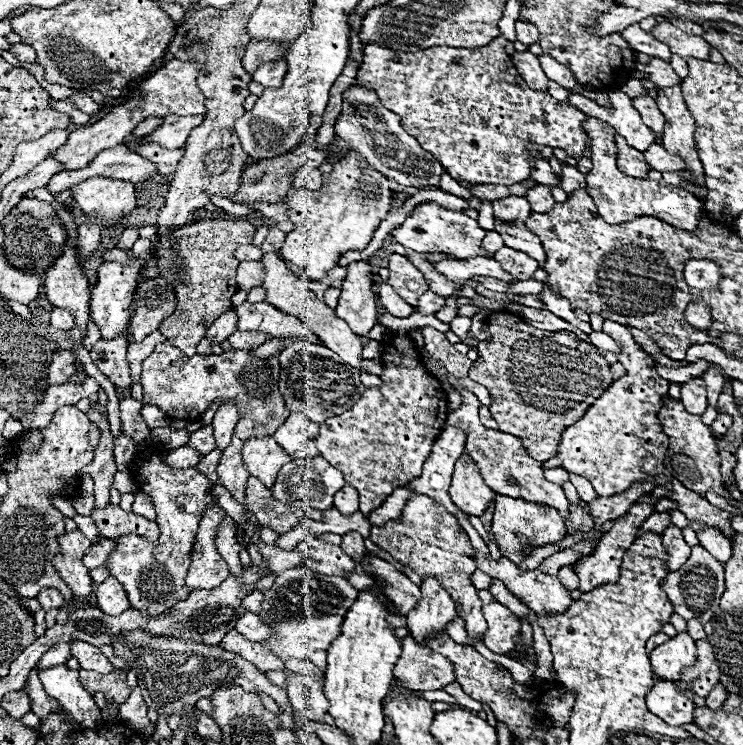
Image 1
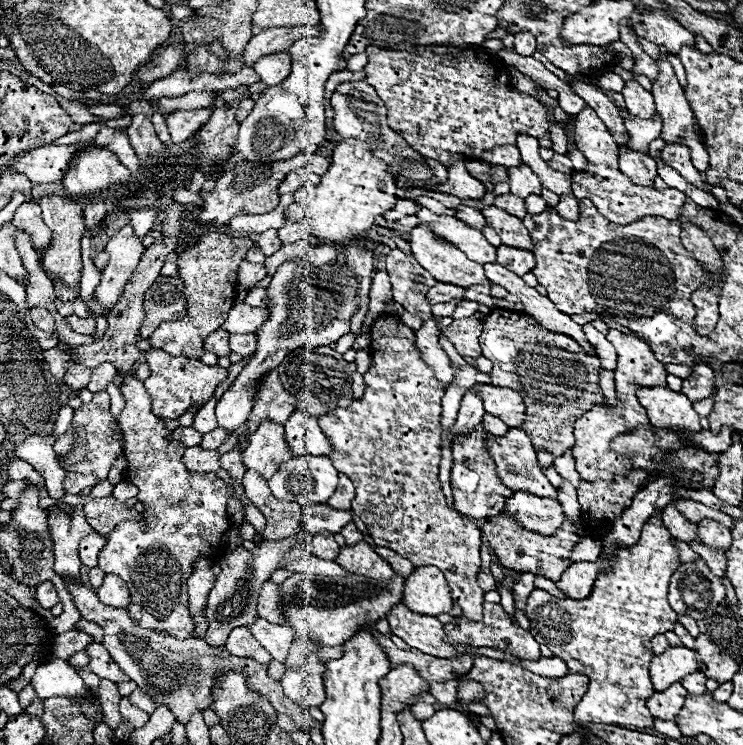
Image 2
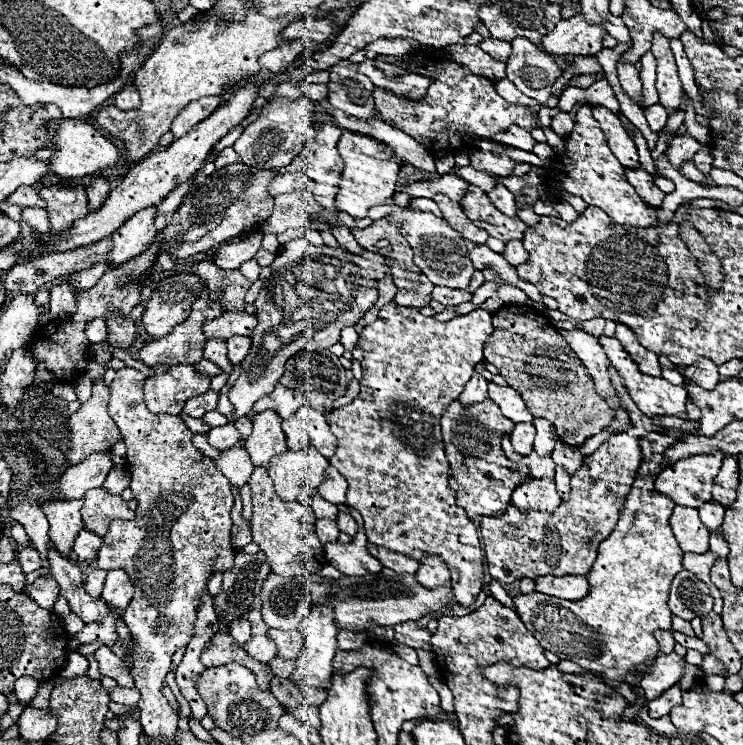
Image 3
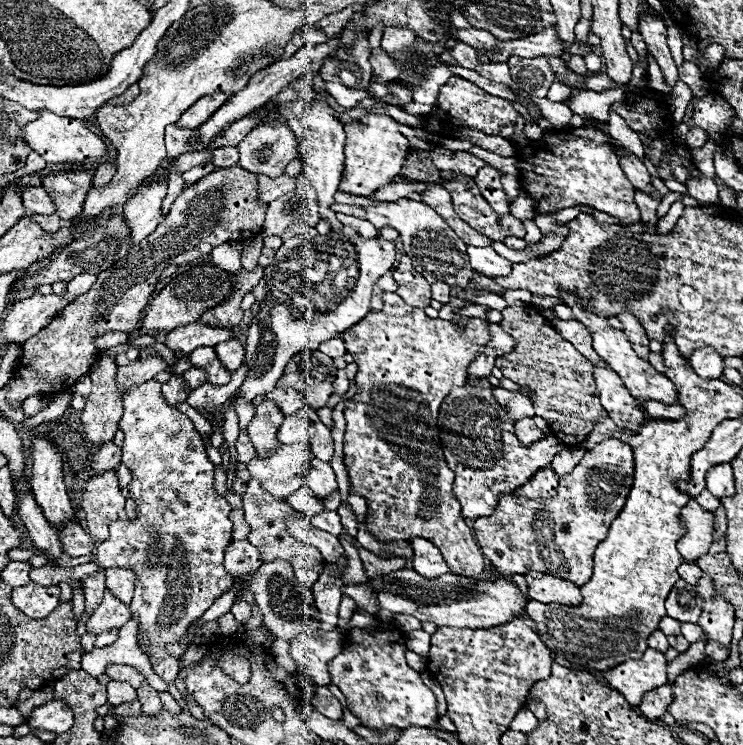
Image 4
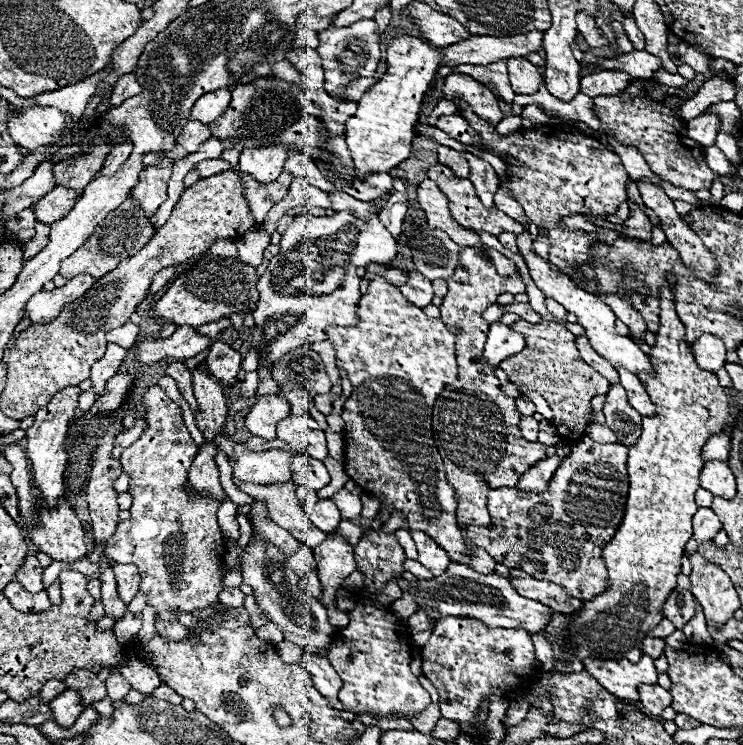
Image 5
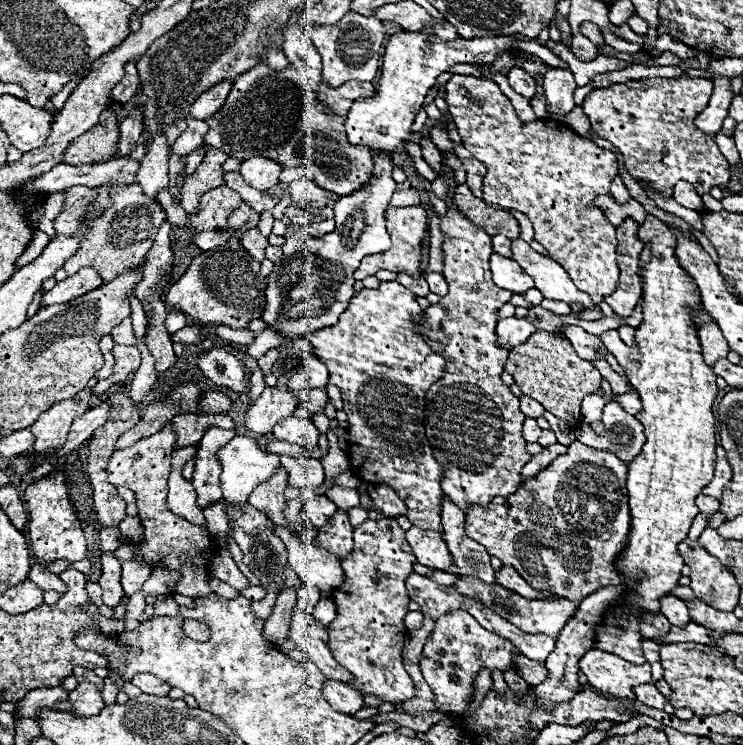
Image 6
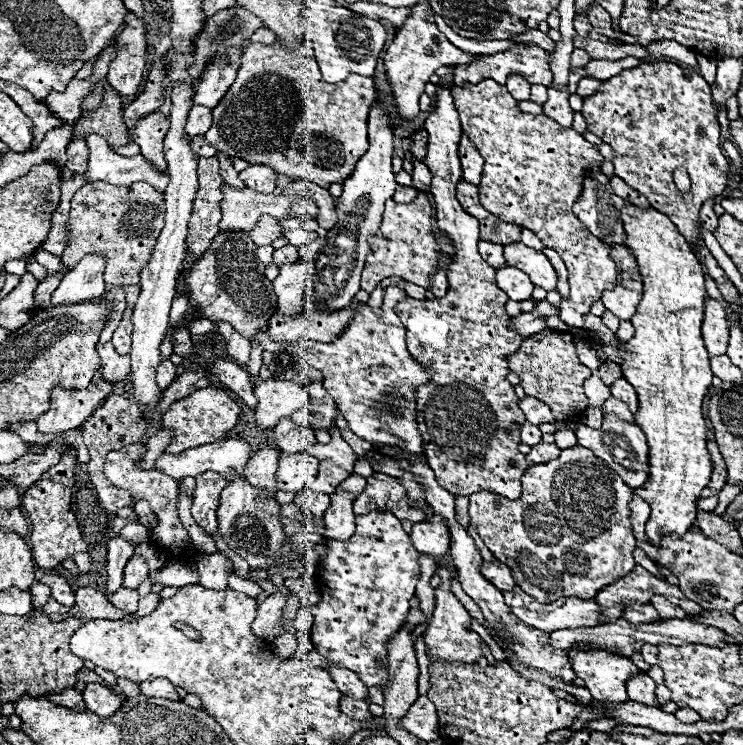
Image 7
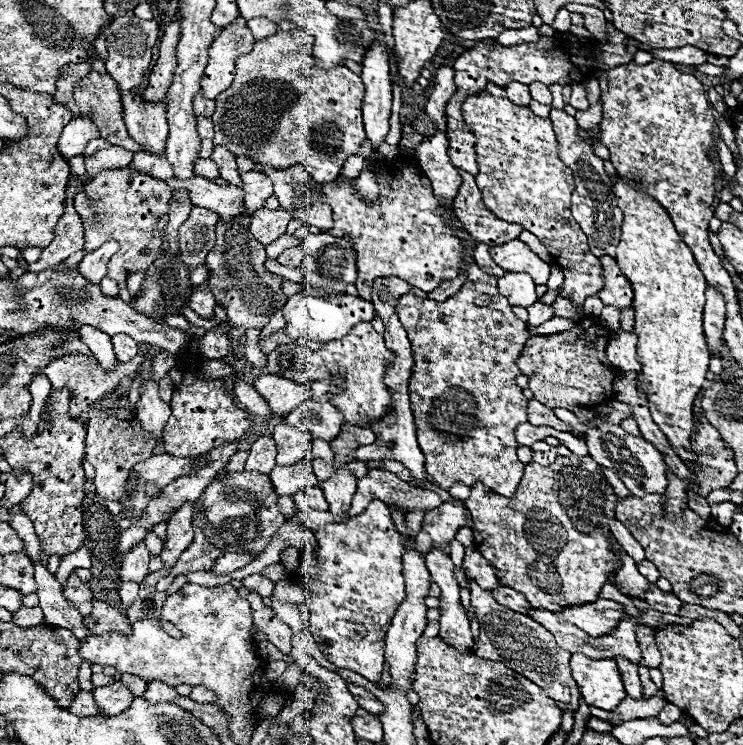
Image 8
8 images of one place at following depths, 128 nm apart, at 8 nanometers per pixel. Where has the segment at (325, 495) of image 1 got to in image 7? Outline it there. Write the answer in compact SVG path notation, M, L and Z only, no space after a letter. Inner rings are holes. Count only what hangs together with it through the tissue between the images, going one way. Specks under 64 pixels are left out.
M226 438L226 440L212 442L212 444L204 444L200 448L192 448L188 452L182 452L180 456L162 454L156 460L154 466L160 468L164 474L172 476L174 480L182 480L182 478L188 478L188 476L198 476L200 472L206 472L206 470L214 470L214 472L222 474L224 478L228 478L230 482L234 482L238 478L244 478L244 468L246 468L250 458L252 458L252 446L250 446L248 440L244 440L244 438Z

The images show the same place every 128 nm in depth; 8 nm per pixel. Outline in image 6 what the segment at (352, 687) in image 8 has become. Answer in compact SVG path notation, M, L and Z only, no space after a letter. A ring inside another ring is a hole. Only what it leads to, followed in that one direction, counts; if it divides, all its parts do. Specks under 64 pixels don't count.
M292 608L290 614L290 634L288 638L296 644L296 648L310 654L310 660L320 668L320 672L330 680L340 680L348 684L352 680L352 674L346 672L330 654L330 648L326 644L328 632L326 628L314 618L314 614L308 614L300 608Z

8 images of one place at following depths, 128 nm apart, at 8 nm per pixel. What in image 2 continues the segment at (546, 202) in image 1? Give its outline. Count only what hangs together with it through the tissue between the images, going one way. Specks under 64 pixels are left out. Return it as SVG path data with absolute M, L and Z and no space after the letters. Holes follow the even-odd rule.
M528 196L526 198L526 208L528 208L528 214L536 214L536 212L544 212L544 208L548 208L548 204L542 200L542 196Z

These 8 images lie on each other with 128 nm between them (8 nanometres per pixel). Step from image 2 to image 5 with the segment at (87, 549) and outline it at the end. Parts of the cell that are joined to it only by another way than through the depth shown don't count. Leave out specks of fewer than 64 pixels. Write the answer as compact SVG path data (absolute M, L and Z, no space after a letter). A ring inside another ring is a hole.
M60 498L54 508L46 504L38 504L36 508L40 510L40 526L28 528L28 532L38 550L48 554L52 560L62 562L84 558L88 552L84 546L84 530L70 504Z

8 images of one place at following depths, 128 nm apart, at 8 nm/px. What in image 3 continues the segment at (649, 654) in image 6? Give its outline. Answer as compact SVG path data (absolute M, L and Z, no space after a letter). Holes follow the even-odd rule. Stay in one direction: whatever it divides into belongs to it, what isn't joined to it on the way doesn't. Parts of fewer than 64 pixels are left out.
M664 630L664 632L654 632L654 638L660 644L660 652L672 652L672 632Z

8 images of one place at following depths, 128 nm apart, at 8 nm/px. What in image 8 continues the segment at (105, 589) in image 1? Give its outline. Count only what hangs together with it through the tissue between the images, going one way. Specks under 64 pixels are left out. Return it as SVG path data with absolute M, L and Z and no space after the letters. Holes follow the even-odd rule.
M136 544L136 548L132 548L124 556L120 568L122 582L142 582L148 574L148 558L150 558L150 550L144 544Z

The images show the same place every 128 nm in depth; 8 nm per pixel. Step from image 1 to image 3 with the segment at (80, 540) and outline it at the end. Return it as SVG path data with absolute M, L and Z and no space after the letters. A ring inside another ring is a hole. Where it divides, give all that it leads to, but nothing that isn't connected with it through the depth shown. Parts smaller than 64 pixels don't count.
M84 497L72 502L66 500L46 500L42 502L42 510L50 522L50 540L60 556L70 560L72 544L80 530L84 530L84 520L80 516L80 508L84 504Z

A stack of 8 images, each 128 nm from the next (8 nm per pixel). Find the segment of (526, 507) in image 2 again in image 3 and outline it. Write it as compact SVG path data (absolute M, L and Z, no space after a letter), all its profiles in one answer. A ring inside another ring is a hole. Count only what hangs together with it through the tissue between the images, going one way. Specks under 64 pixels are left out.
M536 478L532 482L524 482L512 492L512 506L520 510L554 512L560 502L562 500L554 488L554 480L550 478Z

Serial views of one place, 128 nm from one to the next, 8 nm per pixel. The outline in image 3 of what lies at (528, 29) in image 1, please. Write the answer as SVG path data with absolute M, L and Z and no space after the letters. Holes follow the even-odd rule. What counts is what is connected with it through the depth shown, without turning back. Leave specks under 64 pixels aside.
M512 40L512 56L506 64L506 78L516 84L520 92L540 102L538 118L544 128L550 128L552 108L546 106L554 80L562 74L560 66L550 54L540 52L530 40Z

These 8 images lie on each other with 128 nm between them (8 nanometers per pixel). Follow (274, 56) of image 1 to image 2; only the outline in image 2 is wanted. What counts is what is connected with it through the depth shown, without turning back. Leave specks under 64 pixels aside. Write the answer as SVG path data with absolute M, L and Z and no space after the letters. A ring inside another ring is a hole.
M294 26L294 28L270 28L252 36L244 50L244 64L252 66L260 56L272 52L286 52L302 36L316 36L320 26Z

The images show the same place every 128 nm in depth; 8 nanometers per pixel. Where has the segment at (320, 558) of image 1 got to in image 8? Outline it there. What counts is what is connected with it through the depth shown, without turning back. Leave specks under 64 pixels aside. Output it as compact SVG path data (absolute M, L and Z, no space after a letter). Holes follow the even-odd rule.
M312 486L312 488L304 488L302 492L298 492L294 496L296 500L296 506L300 510L306 510L306 508L312 508L312 510L328 510L328 502L322 494L322 490L318 486Z

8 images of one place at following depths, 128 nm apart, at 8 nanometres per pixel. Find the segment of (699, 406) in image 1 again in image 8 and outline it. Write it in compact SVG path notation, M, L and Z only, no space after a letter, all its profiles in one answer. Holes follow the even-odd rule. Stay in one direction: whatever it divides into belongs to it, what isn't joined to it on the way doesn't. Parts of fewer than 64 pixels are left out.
M706 288L706 306L704 306L704 334L708 348L712 352L722 352L726 342L722 338L724 332L724 320L726 320L726 302L720 292L714 288Z

